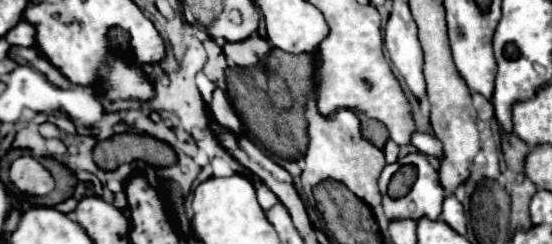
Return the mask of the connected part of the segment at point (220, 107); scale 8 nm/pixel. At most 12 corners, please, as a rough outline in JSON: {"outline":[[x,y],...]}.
{"outline":[[216,89],[210,103],[212,117],[232,133],[242,123],[230,107],[226,93]]}

